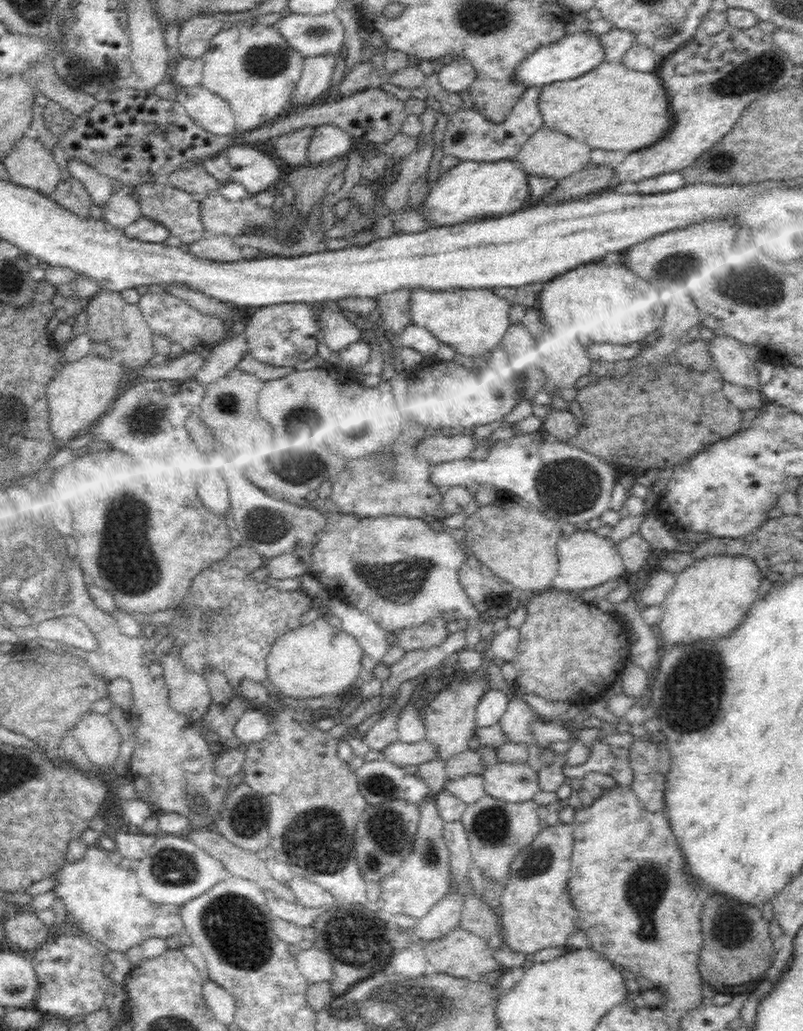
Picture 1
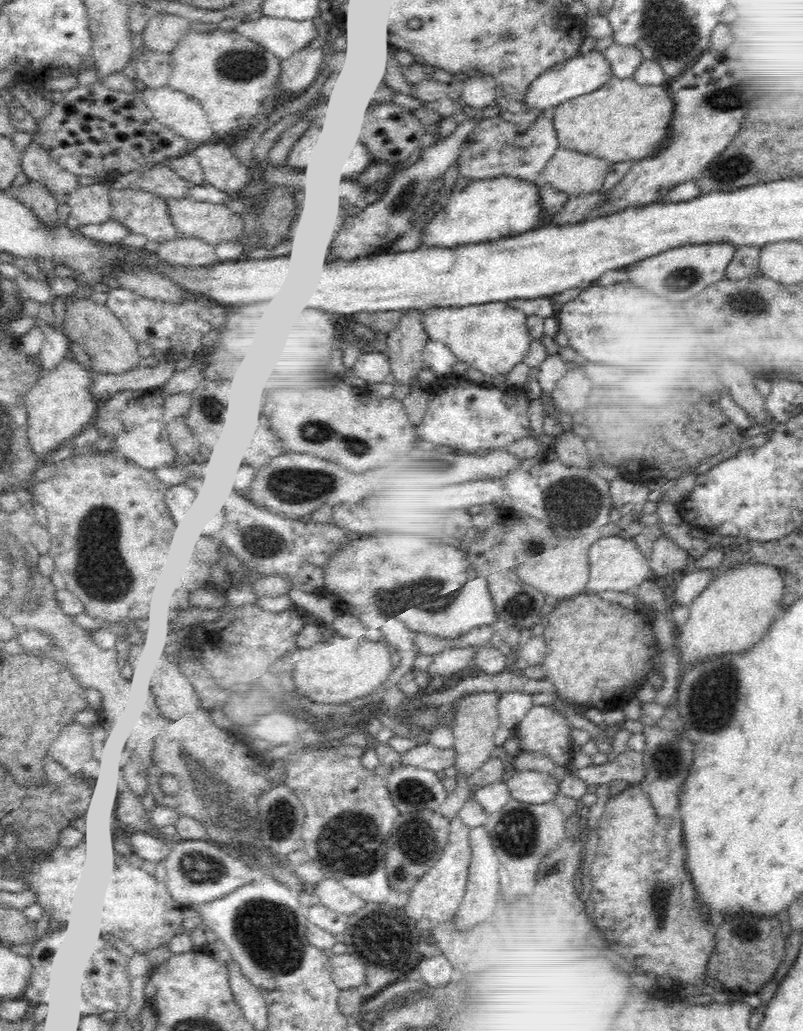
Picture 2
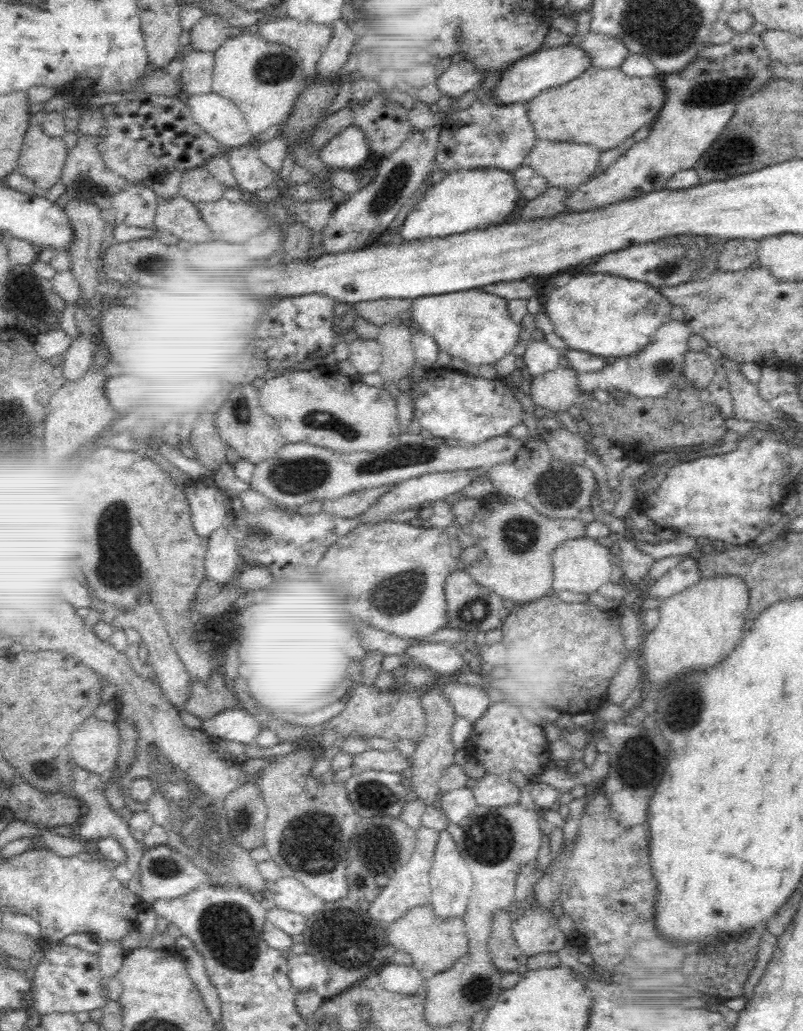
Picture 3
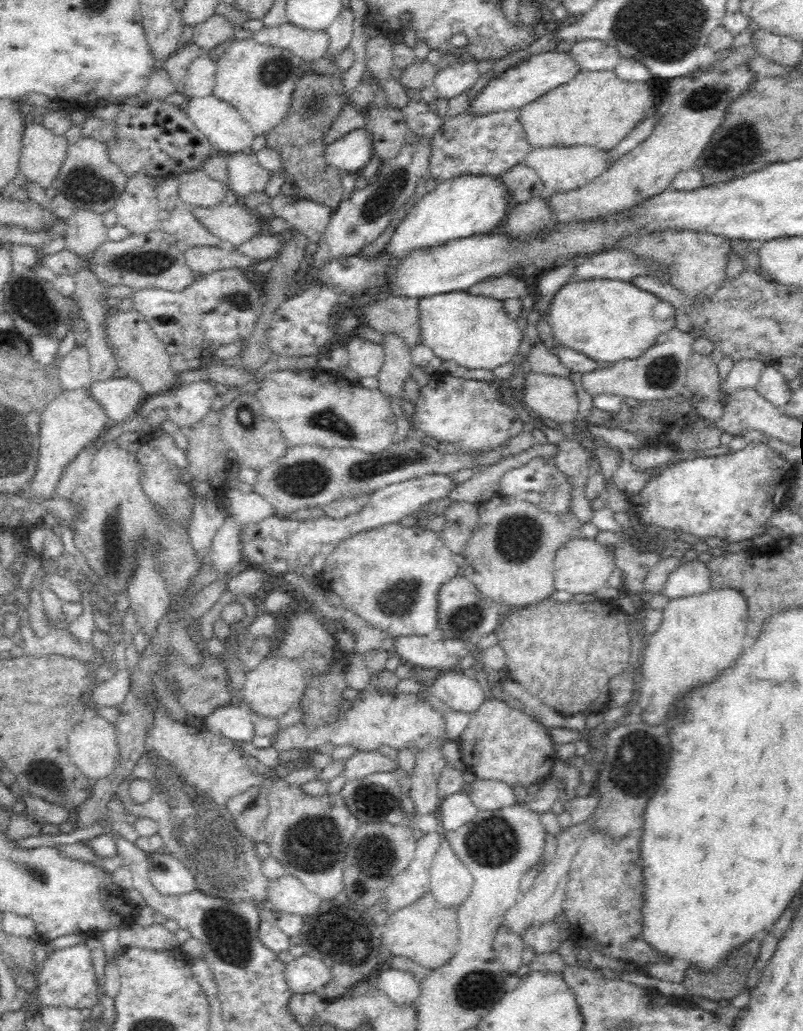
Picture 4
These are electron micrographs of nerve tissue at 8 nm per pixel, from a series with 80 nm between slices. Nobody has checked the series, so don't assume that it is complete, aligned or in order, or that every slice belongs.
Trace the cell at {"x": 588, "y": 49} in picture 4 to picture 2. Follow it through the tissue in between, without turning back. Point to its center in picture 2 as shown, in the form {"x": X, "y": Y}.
{"x": 624, "y": 61}

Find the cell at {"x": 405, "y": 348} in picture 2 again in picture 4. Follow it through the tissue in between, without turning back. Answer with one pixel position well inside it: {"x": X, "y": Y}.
{"x": 398, "y": 365}

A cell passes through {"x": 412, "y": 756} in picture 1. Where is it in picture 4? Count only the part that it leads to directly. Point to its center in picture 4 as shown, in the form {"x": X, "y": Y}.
{"x": 362, "y": 764}

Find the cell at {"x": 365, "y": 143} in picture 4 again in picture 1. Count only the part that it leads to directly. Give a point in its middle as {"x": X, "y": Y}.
{"x": 329, "y": 143}

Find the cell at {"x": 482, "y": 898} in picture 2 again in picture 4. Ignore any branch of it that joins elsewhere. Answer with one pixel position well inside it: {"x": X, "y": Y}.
{"x": 450, "y": 881}

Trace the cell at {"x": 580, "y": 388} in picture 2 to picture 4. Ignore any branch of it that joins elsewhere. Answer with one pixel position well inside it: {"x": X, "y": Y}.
{"x": 555, "y": 398}

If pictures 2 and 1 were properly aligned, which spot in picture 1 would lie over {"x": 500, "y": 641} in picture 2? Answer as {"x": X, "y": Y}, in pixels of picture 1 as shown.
{"x": 469, "y": 639}

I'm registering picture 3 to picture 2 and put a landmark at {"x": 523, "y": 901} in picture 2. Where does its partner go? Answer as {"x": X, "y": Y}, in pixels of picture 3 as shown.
{"x": 495, "y": 904}

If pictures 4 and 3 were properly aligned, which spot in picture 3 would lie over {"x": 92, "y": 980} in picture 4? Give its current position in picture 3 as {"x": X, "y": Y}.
{"x": 92, "y": 980}

